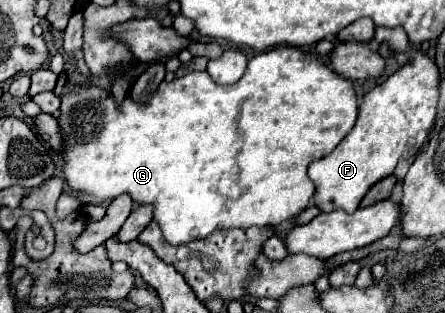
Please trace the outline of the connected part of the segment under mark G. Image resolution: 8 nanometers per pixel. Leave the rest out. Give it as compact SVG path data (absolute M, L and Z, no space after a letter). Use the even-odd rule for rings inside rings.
M280 46L280 48L272 48L268 52L256 54L248 62L246 74L232 86L214 84L206 72L190 72L182 78L174 78L172 82L162 82L148 104L138 104L138 102L126 98L124 104L120 108L116 108L112 94L108 90L100 88L100 86L92 86L92 88L82 86L80 94L68 94L68 88L70 86L66 86L64 94L62 94L62 106L60 106L62 118L58 122L60 122L60 128L62 128L62 136L64 136L64 152L62 152L64 162L66 162L64 174L66 174L70 188L98 196L100 204L110 202L120 192L128 192L132 196L132 200L138 202L138 204L154 204L154 220L160 224L164 238L174 246L188 244L188 242L194 242L194 240L202 240L202 238L206 238L208 234L212 234L214 230L220 230L220 228L245 229L252 226L276 226L276 224L280 224L288 218L296 218L304 208L308 208L308 204L312 202L314 190L316 190L312 180L306 174L310 162L328 156L336 148L336 144L352 130L356 116L358 116L356 92L354 92L352 82L336 76L326 64L320 64L316 58L314 60L308 58L304 52L300 52L298 48L292 48L292 46ZM234 140L236 140L236 144L232 144L232 146L236 150L236 154L234 154L236 172L232 176L228 176L228 158L224 158L224 154L228 152L230 142L234 142Z

